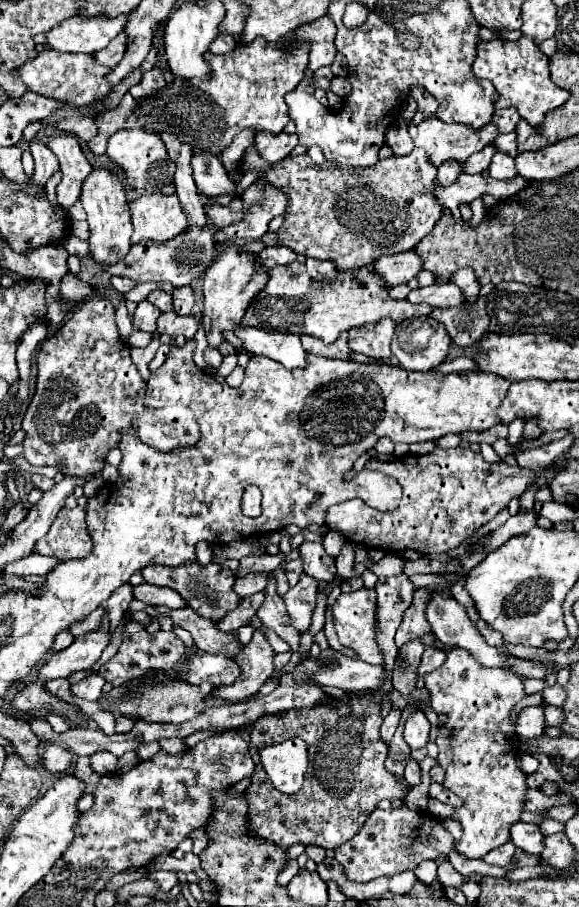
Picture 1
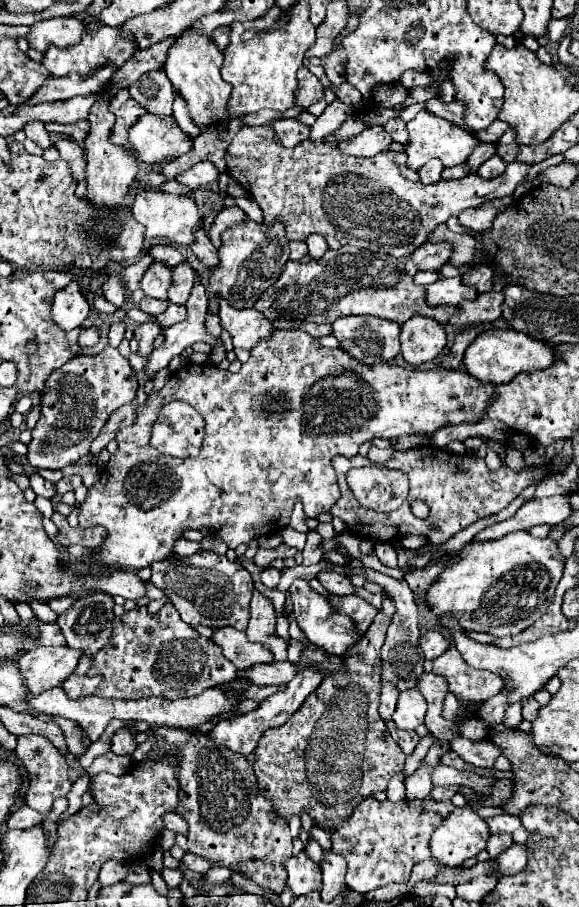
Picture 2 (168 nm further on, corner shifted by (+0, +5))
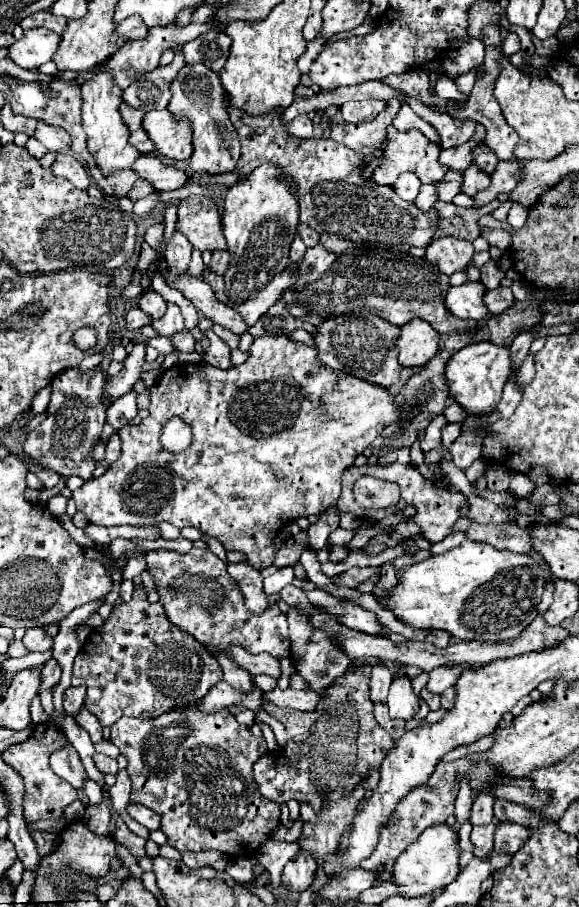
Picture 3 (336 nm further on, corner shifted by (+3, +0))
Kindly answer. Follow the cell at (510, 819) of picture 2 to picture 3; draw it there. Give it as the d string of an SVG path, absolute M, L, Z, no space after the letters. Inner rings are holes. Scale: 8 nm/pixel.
M488 824L488 826L474 826L472 834L470 834L470 842L474 844L474 856L480 860L486 860L486 854L490 854L492 850L492 836L494 836L496 824Z

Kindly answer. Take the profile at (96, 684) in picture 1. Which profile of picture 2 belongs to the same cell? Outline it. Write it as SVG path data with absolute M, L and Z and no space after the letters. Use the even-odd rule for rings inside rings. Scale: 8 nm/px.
M71 675L63 683L63 691L73 699L73 697L83 697L83 695L93 695L97 685L101 683L101 675L89 677L89 675Z

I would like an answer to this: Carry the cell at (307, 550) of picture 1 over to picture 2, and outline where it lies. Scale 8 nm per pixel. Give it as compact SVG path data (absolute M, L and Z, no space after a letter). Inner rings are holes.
M325 569L317 575L317 581L331 593L331 595L353 595L353 585L349 577L335 573L331 569Z

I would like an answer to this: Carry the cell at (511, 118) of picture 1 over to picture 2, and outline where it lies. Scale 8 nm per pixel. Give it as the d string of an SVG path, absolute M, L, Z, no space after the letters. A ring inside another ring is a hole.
M495 119L487 129L483 129L483 131L479 131L479 133L475 133L481 141L489 141L489 143L495 143L495 141L499 141L499 137L507 131L507 123L505 121L501 121L501 119Z

